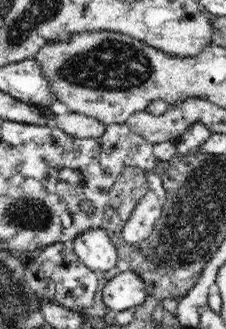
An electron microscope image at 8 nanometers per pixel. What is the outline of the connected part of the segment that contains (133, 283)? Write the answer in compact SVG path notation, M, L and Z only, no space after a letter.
M131 270L110 279L103 289L103 302L110 310L128 310L146 300L146 287L142 279Z

